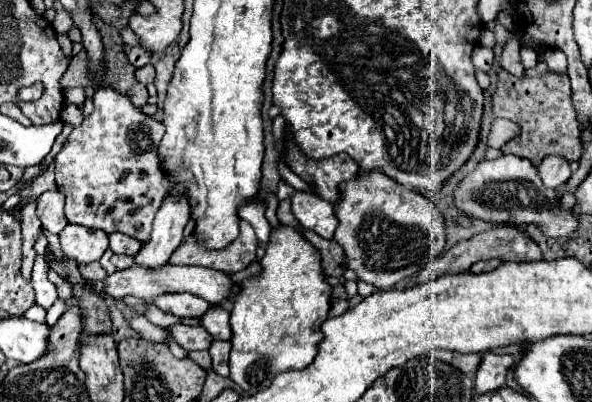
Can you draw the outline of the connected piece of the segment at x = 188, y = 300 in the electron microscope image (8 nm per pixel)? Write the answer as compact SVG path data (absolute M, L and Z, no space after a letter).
M165 293L165 295L155 297L153 303L161 311L177 315L181 319L183 317L201 317L209 309L209 303L193 293Z

